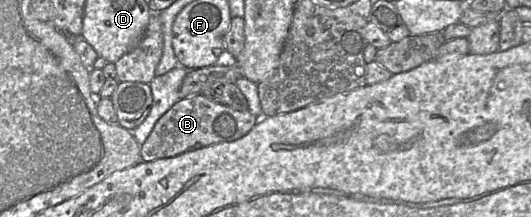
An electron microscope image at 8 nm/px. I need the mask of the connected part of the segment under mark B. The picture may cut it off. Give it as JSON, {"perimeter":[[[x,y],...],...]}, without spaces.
{"perimeter":[[[203,94],[180,99],[155,124],[141,146],[141,160],[154,161],[176,156],[190,149],[204,148],[222,142],[233,142],[249,133],[259,119],[248,110],[234,110],[209,100]]]}

